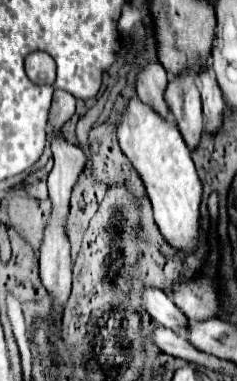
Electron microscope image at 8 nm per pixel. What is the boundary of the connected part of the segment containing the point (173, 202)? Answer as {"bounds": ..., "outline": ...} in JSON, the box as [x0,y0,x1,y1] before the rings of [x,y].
{"bounds":[117,97,203,253],"outline":[[[133,97],[119,123],[117,137],[123,153],[131,159],[133,167],[137,169],[147,187],[149,199],[153,203],[155,223],[163,239],[173,249],[179,249],[183,253],[195,251],[199,241],[199,217],[201,217],[199,205],[203,197],[203,185],[197,177],[191,151],[183,143],[183,137],[175,127],[175,123],[163,119],[147,105],[143,105],[141,99]]]}

